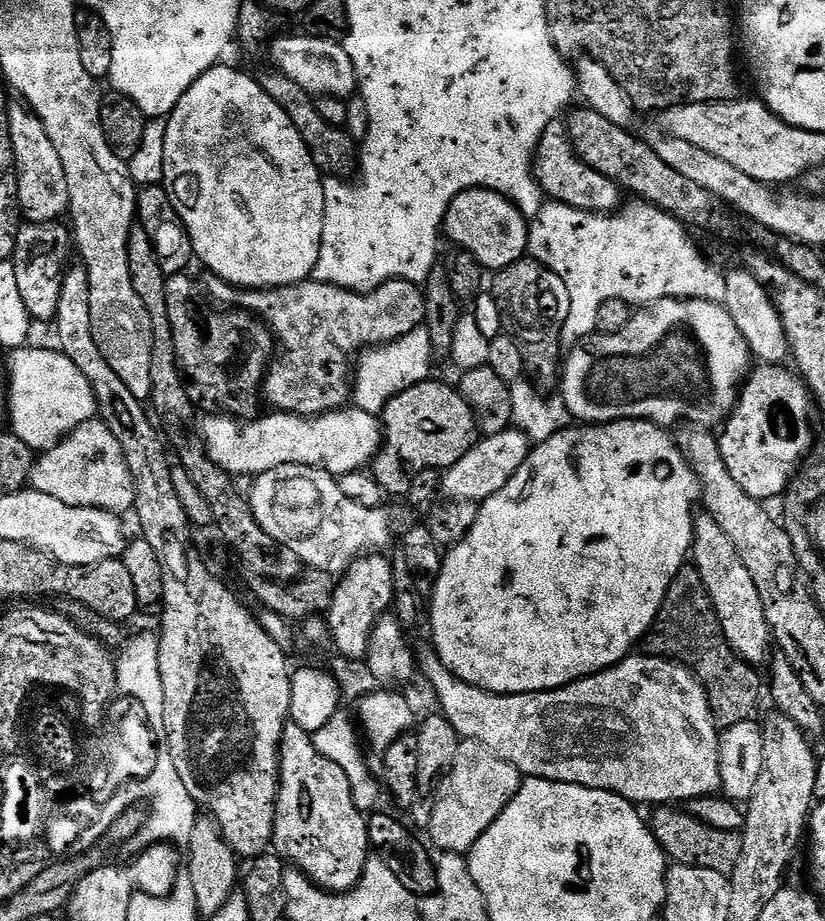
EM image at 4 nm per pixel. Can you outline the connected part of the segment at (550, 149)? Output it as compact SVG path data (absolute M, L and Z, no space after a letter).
M563 119L550 122L550 126L542 130L536 155L532 157L532 173L549 201L587 212L615 212L621 207L620 185L598 174L598 170L586 166L586 162L582 162L582 158L576 156L568 134L567 123Z

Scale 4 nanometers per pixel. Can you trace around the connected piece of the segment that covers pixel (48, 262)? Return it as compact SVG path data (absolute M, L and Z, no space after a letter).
M61 221L54 223L23 223L20 232L15 240L15 254L11 260L15 266L15 277L18 283L18 292L22 297L22 302L26 305L28 315L37 323L51 323L57 314L58 295L62 290L62 278L69 265L68 254L72 251L72 234L69 227Z

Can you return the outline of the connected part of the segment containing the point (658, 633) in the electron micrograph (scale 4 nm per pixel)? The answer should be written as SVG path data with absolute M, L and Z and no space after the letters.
M686 566L682 571L680 571L674 578L674 582L670 582L670 590L666 590L666 598L662 602L662 606L658 610L656 615L656 621L652 624L652 627L648 630L648 635L644 637L642 641L642 648L647 655L650 656L662 656L669 660L675 660L677 664L684 665L685 668L689 669L693 676L704 685L708 693L708 705L712 711L712 719L716 721L717 725L721 729L727 729L734 726L736 723L740 723L743 720L751 720L756 716L756 707L760 704L760 684L762 688L762 676L760 676L753 665L745 662L743 658L738 655L738 653L733 650L732 647L726 642L726 634L722 634L722 626L718 622L718 614L714 610L714 602L710 598L710 594L706 590L706 582L702 582L702 574L698 574L698 570L695 566Z

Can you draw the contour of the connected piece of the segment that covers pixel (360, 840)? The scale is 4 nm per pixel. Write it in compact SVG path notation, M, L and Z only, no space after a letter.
M291 722L285 724L280 739L280 785L276 791L276 817L272 831L271 847L285 862L293 860L295 867L303 872L317 888L325 892L348 892L362 878L366 862L370 858L368 822L352 797L350 778L316 748L313 733L304 732L302 726Z

